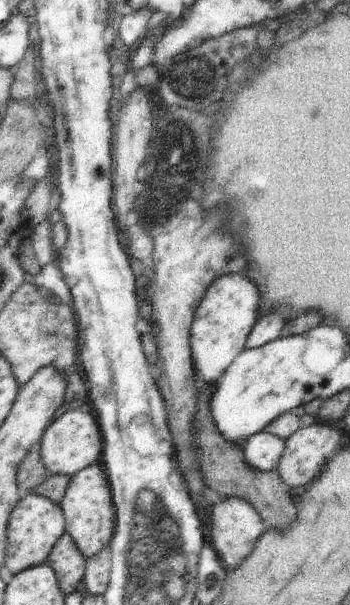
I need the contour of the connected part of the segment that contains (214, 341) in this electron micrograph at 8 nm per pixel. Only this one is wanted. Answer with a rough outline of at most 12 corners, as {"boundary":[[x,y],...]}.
{"boundary":[[239,272],[205,291],[189,331],[198,382],[218,383],[260,318]]}

